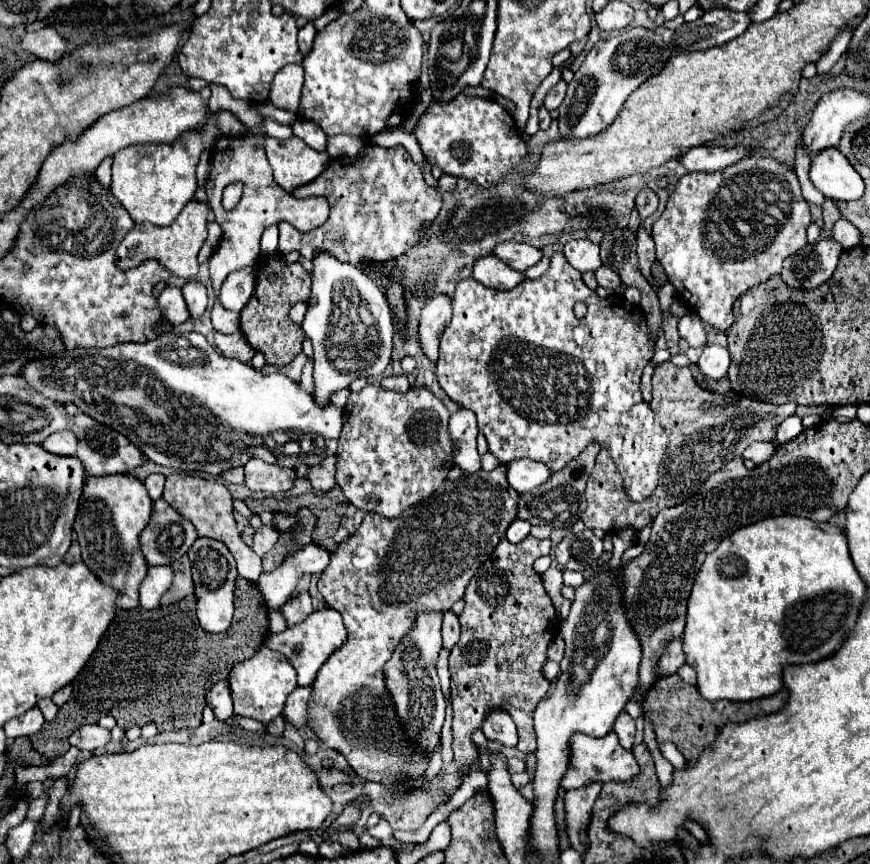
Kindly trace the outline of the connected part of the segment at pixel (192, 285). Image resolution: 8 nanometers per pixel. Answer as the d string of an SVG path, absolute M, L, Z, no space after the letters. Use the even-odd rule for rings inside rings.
M189 280L181 290L187 300L191 318L199 318L207 308L207 288L199 280Z

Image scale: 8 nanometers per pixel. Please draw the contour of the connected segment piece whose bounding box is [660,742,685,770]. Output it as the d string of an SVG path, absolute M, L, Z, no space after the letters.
M664 742L660 747L662 755L673 765L677 770L683 768L685 758L677 747L671 742Z

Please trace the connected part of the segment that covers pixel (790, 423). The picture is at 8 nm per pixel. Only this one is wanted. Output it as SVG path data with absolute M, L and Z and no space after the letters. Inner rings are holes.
M791 416L791 418L785 418L781 422L781 426L777 428L777 438L775 442L777 444L785 444L789 440L793 440L795 436L799 436L803 430L803 424L801 424L801 418L799 416Z

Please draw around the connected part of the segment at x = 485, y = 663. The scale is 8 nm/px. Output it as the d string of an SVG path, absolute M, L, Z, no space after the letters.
M527 536L519 544L511 544L509 540L501 540L489 560L483 562L483 568L475 572L471 584L465 588L465 608L459 614L461 638L453 646L449 654L449 672L451 672L451 698L453 698L453 752L455 760L463 764L463 774L469 772L469 766L479 756L475 744L471 742L471 732L481 728L481 722L493 708L505 708L511 716L519 736L517 748L525 753L536 750L537 740L533 727L533 713L537 702L547 694L549 680L543 676L541 668L547 660L545 652L551 644L553 636L559 630L557 610L547 596L541 576L533 570L533 562L539 556L551 554L551 542Z

